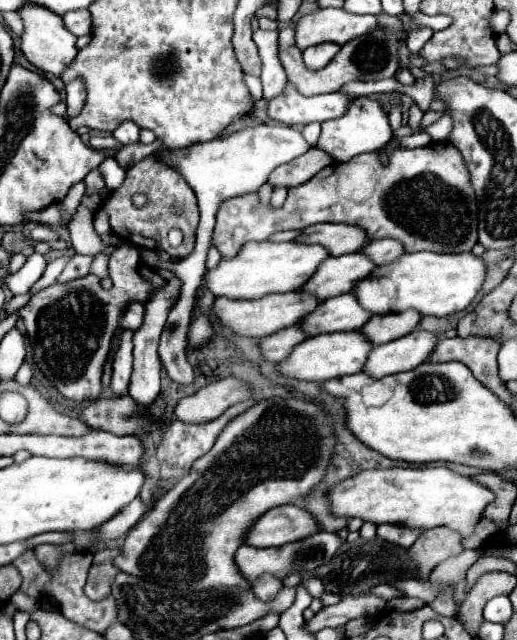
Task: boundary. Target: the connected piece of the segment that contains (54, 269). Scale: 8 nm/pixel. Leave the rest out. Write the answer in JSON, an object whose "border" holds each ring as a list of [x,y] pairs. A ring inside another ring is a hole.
{"border":[[[64,256],[48,264],[42,277],[32,286],[32,295],[55,283],[70,259],[71,257]]]}

